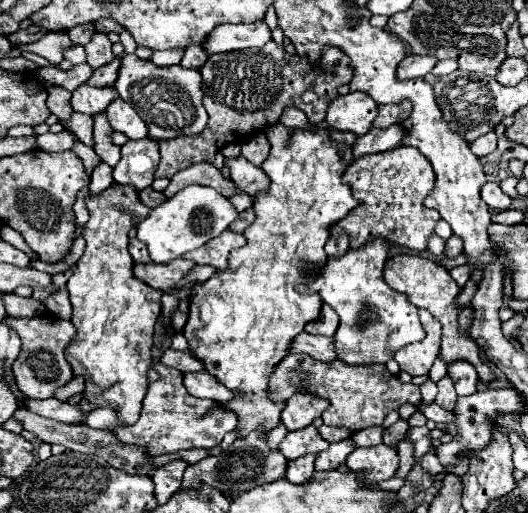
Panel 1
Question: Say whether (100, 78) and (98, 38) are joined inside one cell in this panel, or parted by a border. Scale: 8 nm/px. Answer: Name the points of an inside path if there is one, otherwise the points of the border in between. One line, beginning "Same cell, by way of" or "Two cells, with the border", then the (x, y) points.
Two cells, with the border (94, 71), (97, 68), (104, 66), (105, 64), (111, 63), (116, 57)

